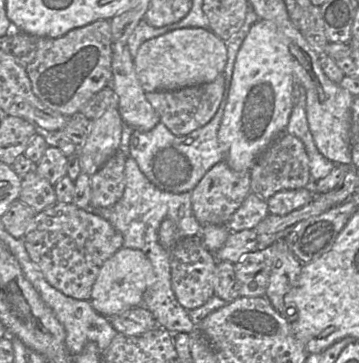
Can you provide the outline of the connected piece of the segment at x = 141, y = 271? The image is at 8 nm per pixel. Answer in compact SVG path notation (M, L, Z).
M123 246L101 266L91 291L92 307L104 317L111 317L139 306L145 290L153 283L153 277L153 266L146 254Z

